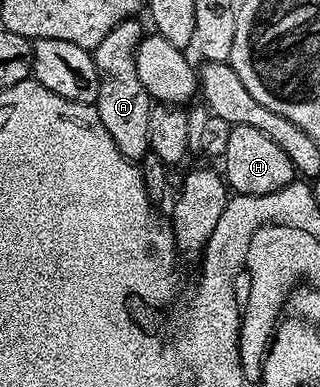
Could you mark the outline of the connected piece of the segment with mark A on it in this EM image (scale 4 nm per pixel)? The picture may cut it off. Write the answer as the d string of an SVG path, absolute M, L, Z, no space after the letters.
M131 18L120 22L92 49L96 62L96 74L100 78L97 109L100 122L112 134L112 142L129 160L138 162L150 151L148 138L148 118L152 101L144 90L144 82L140 82L140 74L136 74L136 50L144 35L141 19Z

